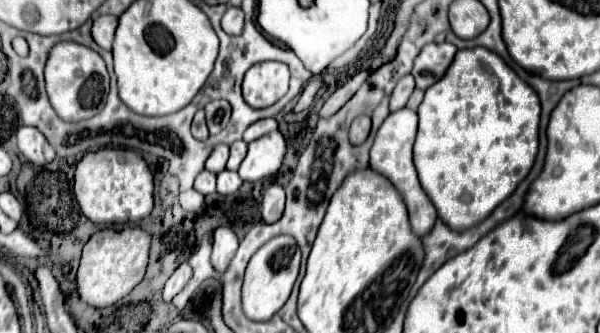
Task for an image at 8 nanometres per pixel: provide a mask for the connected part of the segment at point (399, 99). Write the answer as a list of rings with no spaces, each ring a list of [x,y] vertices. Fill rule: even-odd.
[[[408,74],[396,84],[396,88],[394,88],[392,96],[390,96],[390,110],[396,112],[396,110],[404,108],[410,94],[412,94],[412,90],[414,90],[414,78],[412,78],[412,74]]]

